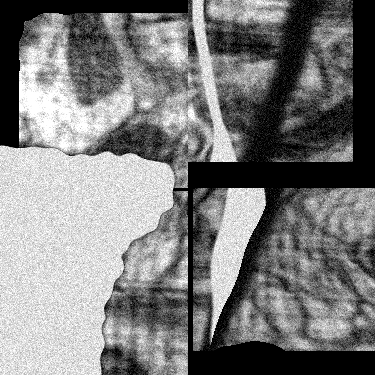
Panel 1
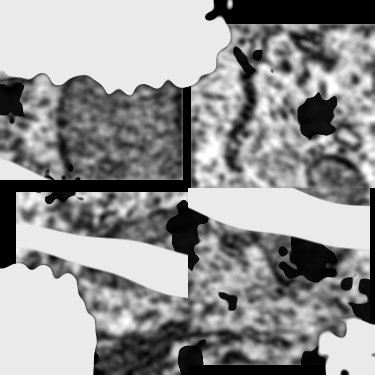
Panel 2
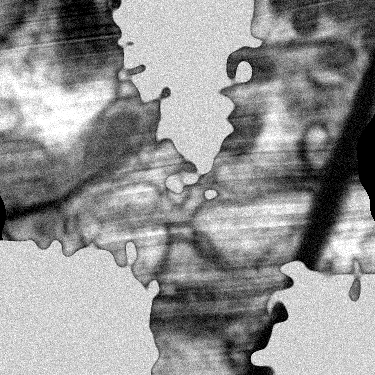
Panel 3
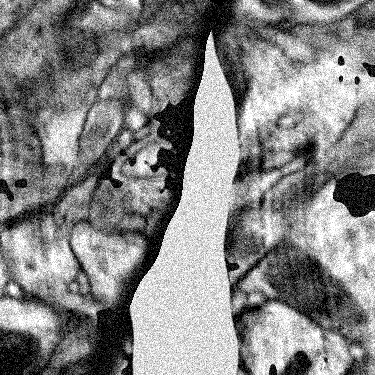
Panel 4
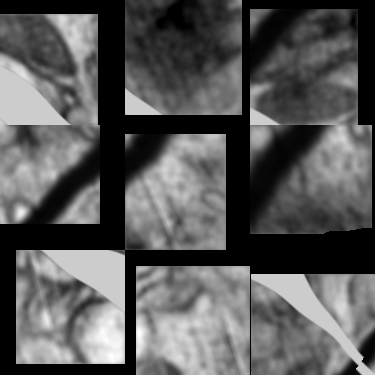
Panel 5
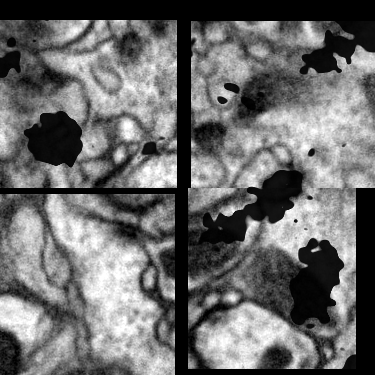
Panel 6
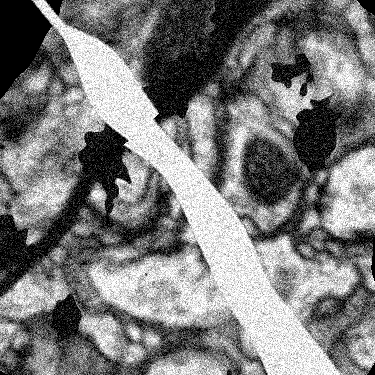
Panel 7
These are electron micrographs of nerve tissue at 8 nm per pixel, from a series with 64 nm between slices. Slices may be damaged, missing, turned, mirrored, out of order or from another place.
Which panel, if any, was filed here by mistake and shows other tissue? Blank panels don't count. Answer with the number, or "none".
2

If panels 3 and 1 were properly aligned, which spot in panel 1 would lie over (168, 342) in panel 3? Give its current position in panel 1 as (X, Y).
(170, 343)

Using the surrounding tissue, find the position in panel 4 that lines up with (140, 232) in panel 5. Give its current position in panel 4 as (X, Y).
(309, 132)

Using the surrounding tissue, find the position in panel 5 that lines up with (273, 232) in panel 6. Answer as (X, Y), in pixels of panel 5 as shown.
(161, 344)

